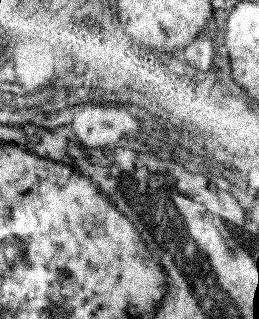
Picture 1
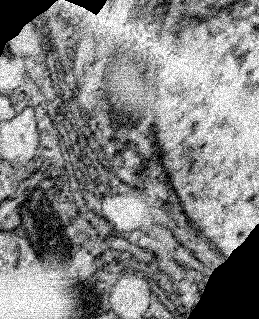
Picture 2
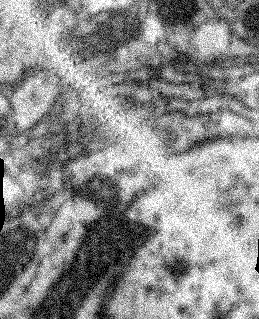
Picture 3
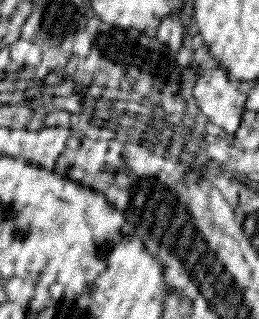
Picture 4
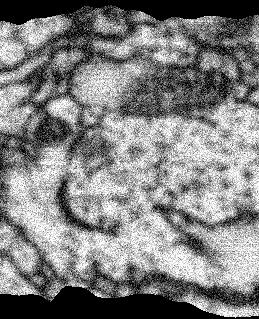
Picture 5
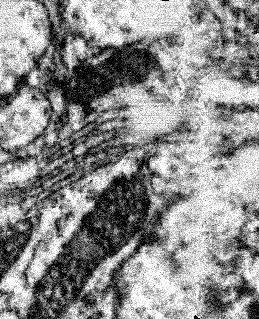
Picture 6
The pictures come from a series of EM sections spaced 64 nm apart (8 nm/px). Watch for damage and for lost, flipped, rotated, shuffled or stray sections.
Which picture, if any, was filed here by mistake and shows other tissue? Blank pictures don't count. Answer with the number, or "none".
5

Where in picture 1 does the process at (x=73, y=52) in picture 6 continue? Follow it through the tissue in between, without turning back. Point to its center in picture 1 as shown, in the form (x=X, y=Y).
(x=199, y=54)

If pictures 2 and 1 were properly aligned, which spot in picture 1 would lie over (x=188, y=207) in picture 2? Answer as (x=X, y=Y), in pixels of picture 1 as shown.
(x=14, y=153)

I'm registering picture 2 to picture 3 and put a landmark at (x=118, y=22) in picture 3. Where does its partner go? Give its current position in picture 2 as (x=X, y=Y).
(x=49, y=251)

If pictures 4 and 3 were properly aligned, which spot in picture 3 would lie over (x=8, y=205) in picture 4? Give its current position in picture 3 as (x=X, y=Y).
(x=225, y=189)

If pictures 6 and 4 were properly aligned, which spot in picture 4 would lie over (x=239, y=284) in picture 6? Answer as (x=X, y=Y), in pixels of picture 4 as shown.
(x=32, y=304)

